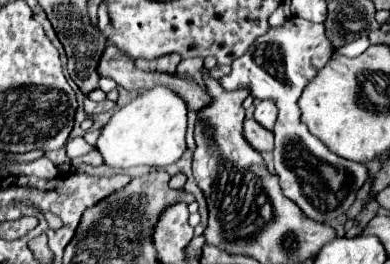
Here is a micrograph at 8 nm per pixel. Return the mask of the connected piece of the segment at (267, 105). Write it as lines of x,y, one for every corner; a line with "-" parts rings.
266,99
266,101
258,101
258,105
256,105
256,111
254,111
254,119
262,125
262,127
266,127
266,129
274,129
274,123
276,123
276,115
278,115
278,109
276,109
276,105
270,101
270,99

